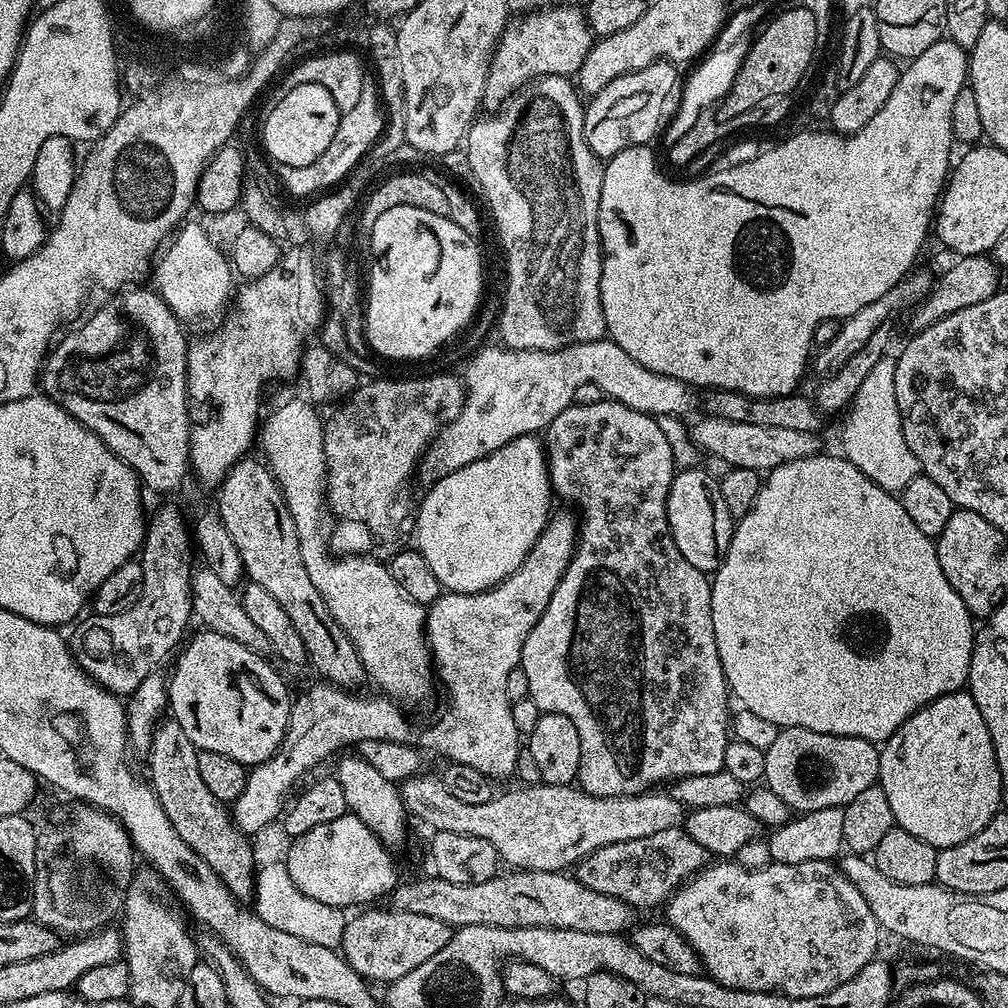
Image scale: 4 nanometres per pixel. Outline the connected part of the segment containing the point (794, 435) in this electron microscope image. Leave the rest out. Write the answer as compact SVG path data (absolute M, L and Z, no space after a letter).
M705 415L690 431L693 442L699 451L709 457L724 459L733 468L745 467L761 474L767 474L773 468L786 462L796 462L810 458L821 451L820 436L806 430L789 430L789 428L771 426L753 426L747 422L726 422L717 416Z

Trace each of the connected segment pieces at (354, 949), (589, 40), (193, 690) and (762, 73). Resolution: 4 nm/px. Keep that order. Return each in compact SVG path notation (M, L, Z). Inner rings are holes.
M380 906L357 911L360 913L345 923L339 946L350 967L368 982L391 982L402 978L402 974L410 974L410 970L422 966L426 958L434 958L434 954L450 942L454 931L451 924L438 922L438 918L426 918L426 914L397 912L388 906L376 907Z
M556 4L553 8L541 6L509 19L488 61L483 107L499 108L515 92L543 76L575 77L582 62L586 62L586 54L590 54L593 43L594 33L583 7L575 8L572 4Z
M200 630L190 640L183 645L184 653L182 648L175 657L177 660L172 668L172 676L167 677L171 719L176 720L178 726L182 726L186 738L190 738L190 742L194 742L199 751L230 754L230 758L246 766L266 762L278 750L286 734L292 709L293 697L290 692L288 696L283 678L264 661L265 657L261 653L242 646L242 642L234 642L234 638L226 638L226 634Z
M788 6L785 12L775 13L772 16L772 28L768 28L763 38L753 40L749 46L733 85L718 104L718 116L722 120L738 118L758 107L762 98L773 94L792 96L800 79L811 66L816 48L818 41L812 36L812 16L808 16L808 12L800 12L796 7Z

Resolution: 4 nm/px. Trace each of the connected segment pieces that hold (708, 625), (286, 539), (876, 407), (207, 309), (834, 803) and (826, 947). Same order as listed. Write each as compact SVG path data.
M607 398L589 404L574 402L569 408L562 410L562 414L554 418L554 422L548 424L542 443L548 458L548 476L552 480L553 493L559 499L561 496L572 504L576 503L580 512L578 511L576 552L572 555L570 566L566 566L566 574L562 574L562 582L558 582L558 590L554 590L550 606L546 606L542 618L538 618L534 630L530 630L526 646L522 646L519 668L526 670L528 699L540 708L541 713L562 714L570 718L570 722L574 722L574 727L578 730L578 742L582 742L578 784L592 796L636 796L639 792L667 785L673 780L721 771L730 739L730 689L722 670L722 662L718 658L718 642L714 638L712 585L706 573L690 566L690 562L682 558L682 550L678 550L670 534L668 495L678 467L674 454L671 453L670 443L659 428L657 417L630 410L630 406Z
M252 459L237 462L214 492L214 510L222 518L230 538L234 538L238 554L242 554L245 577L251 583L266 586L282 610L290 614L290 622L294 622L294 630L298 630L308 651L307 663L312 664L321 681L345 690L359 689L359 684L366 680L362 658L358 658L358 650L354 650L342 626L334 622L326 602L322 602L322 594L318 594L314 582L310 582L310 574L306 574L306 566L302 566L298 530L276 479L267 463Z
M887 356L878 360L870 370L861 389L849 405L842 428L844 449L842 454L850 463L862 470L876 485L893 494L903 493L913 478L921 475L920 463L907 445L902 432L901 411L895 393L896 362Z
M188 222L177 228L155 257L154 276L155 272L155 291L181 322L212 320L215 316L223 317L229 311L234 296L234 269L229 257L220 253L219 246L212 242L202 225Z
M781 728L778 738L774 738L774 746L768 748L764 757L763 783L796 814L843 808L880 779L880 748L873 741L853 736L822 734L805 728Z
M815 860L814 862L798 862L797 864L767 864L765 868L759 868L751 872L741 864L735 862L712 862L707 865L699 874L692 877L683 886L676 889L666 901L668 908L667 923L680 931L696 949L707 975L711 976L722 986L737 988L738 990L758 990L759 992L778 992L794 998L814 998L822 994L830 994L842 982L850 982L862 966L877 959L880 948L880 936L882 929L879 922L870 914L870 906L866 906L866 898L854 890L854 882L845 878L843 872L835 863L826 860Z

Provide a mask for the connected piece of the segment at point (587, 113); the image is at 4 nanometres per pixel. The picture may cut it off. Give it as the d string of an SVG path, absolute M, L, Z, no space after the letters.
M655 60L650 66L642 70L634 70L630 74L622 74L622 78L614 78L606 90L602 90L597 96L591 97L587 101L584 110L584 133L586 134L586 146L595 156L600 157L601 161L611 160L614 154L618 154L627 148L633 148L639 144L648 144L652 139L657 139L658 133L662 128L660 119L664 116L664 103L668 100L668 95L672 91L677 91L675 63L666 60Z

